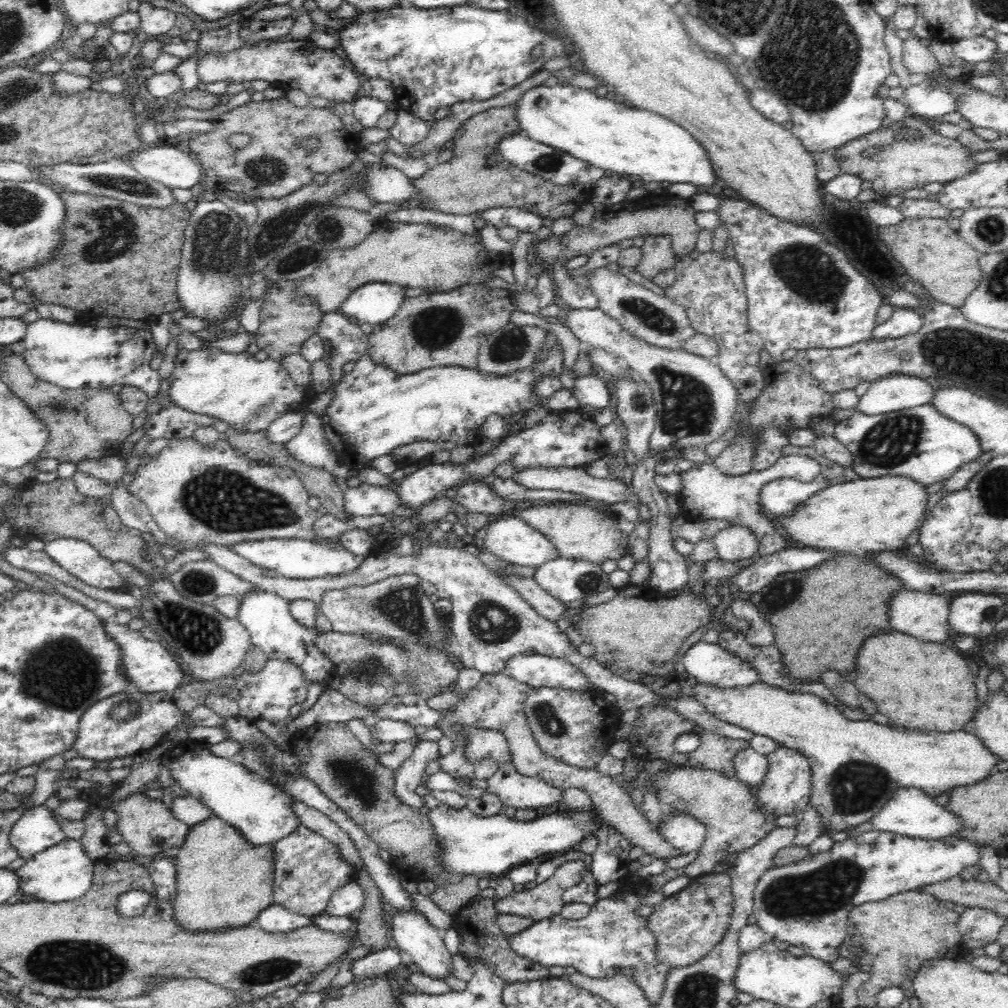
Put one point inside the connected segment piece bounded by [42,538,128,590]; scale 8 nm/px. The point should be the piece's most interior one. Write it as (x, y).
(77, 557)

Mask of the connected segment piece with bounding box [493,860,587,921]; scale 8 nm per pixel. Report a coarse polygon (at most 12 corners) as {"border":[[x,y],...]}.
{"border":[[584,860],[564,862],[532,889],[493,900],[499,914],[556,916],[580,884]]}

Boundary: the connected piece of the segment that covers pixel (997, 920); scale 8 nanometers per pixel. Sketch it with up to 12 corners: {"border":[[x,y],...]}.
{"border":[[966,909],[957,922],[965,948],[996,942],[1005,919]]}

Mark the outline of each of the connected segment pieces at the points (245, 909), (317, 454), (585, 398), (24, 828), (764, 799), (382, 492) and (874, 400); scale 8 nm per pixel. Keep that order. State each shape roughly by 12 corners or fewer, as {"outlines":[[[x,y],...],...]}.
{"outlines":[[[210,815],[174,857],[188,932],[254,923],[273,847]],[[302,408],[298,436],[284,444],[294,459],[335,477],[356,477],[337,462],[320,418]],[[599,375],[576,378],[571,392],[594,410],[612,400]],[[32,807],[12,825],[10,844],[28,859],[66,839],[54,813]],[[779,745],[753,794],[764,811],[800,815],[810,804],[812,767]],[[364,482],[344,492],[350,517],[392,513],[395,493]],[[908,375],[872,382],[856,410],[883,415],[932,404],[936,386]]]}

